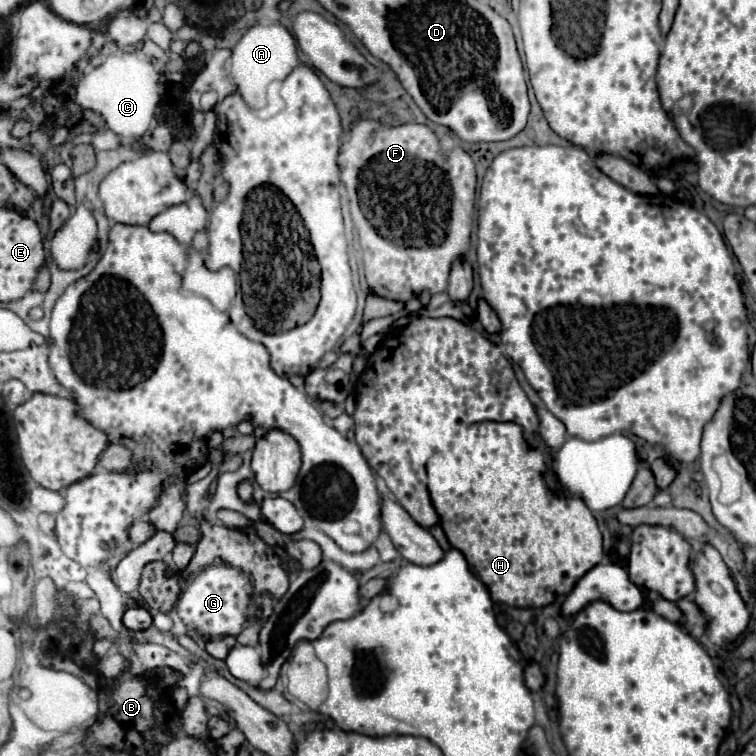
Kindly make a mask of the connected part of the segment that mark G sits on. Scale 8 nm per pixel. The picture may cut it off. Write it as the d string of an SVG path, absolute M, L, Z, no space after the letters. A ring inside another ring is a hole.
M214 564L182 582L182 594L176 602L176 612L186 626L194 626L196 638L238 636L246 624L246 610L252 606L252 584L246 574L226 564ZM198 630L202 634L198 634Z

